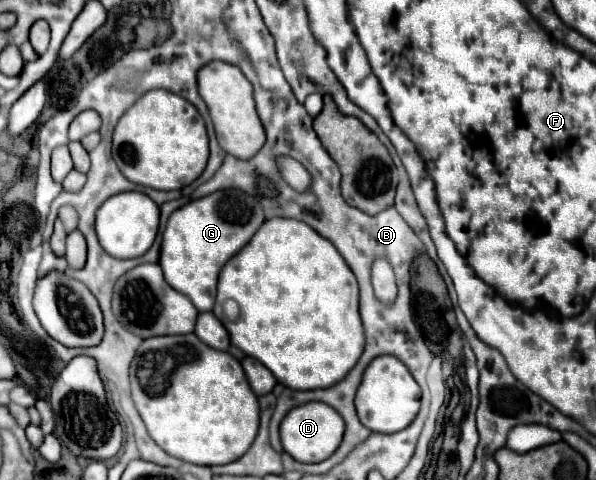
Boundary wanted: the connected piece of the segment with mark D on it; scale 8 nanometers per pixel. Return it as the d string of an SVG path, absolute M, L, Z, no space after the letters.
M308 402L298 408L292 408L280 424L280 440L284 450L298 462L322 462L330 458L344 436L344 420L342 416L324 402Z

